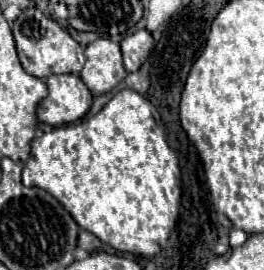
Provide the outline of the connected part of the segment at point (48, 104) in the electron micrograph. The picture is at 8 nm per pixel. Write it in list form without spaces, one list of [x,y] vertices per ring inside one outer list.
[[[61,74],[47,78],[49,94],[37,108],[37,118],[51,126],[81,120],[89,108],[93,94],[75,74]]]

